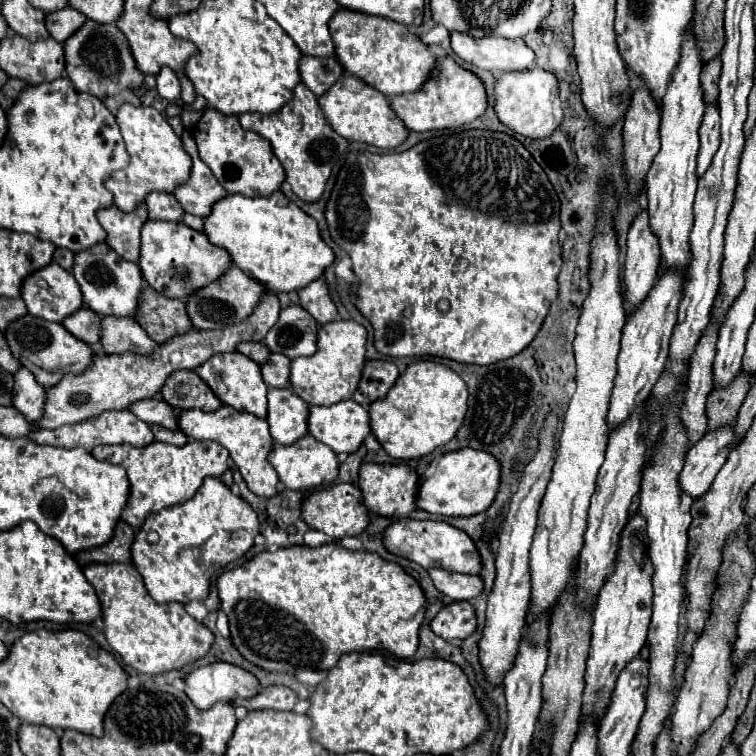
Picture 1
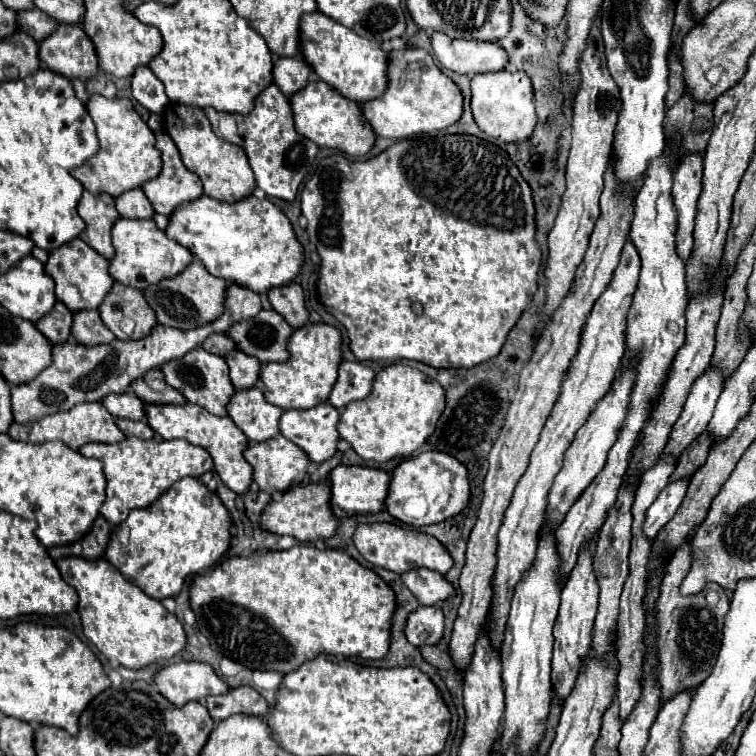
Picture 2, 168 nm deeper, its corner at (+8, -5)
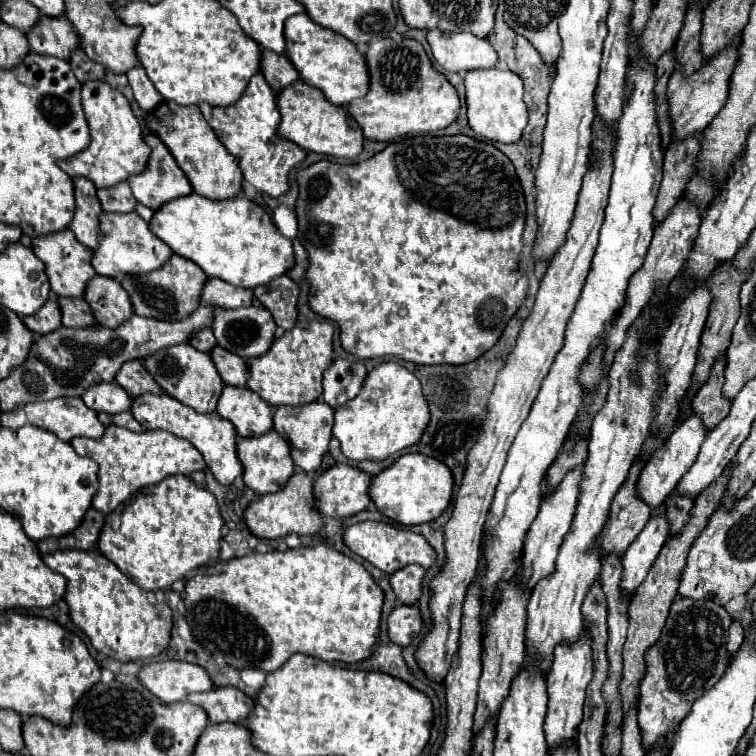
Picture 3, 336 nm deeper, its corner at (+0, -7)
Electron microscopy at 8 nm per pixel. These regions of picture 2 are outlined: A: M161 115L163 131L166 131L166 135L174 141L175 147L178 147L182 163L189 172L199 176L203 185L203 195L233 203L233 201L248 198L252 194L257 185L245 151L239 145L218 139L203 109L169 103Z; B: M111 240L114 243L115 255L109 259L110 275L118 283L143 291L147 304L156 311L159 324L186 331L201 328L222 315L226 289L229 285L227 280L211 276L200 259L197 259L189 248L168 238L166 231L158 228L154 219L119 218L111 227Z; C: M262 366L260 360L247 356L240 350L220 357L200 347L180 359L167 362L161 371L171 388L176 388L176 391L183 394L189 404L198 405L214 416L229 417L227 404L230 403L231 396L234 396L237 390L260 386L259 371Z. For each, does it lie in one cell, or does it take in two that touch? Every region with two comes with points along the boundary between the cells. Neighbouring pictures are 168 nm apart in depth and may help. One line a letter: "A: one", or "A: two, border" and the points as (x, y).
A: one
B: two, border (195, 257), (180, 273), (166, 279), (161, 279), (157, 283), (149, 285), (143, 291)
C: two, border (224, 357), (230, 382), (237, 389)

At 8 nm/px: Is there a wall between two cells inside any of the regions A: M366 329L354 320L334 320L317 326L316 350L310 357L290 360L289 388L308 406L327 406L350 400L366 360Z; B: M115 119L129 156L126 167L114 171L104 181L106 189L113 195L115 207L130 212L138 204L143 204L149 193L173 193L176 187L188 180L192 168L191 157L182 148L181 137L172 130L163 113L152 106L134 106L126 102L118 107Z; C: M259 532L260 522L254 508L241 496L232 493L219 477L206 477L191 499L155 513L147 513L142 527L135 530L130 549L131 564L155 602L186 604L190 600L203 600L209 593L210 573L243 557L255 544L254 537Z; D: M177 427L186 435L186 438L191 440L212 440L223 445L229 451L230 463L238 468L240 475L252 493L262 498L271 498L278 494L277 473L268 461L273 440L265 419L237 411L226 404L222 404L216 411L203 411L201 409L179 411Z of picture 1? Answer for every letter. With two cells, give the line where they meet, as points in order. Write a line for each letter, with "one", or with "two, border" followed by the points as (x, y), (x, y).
A: one
B: one
C: one
D: one

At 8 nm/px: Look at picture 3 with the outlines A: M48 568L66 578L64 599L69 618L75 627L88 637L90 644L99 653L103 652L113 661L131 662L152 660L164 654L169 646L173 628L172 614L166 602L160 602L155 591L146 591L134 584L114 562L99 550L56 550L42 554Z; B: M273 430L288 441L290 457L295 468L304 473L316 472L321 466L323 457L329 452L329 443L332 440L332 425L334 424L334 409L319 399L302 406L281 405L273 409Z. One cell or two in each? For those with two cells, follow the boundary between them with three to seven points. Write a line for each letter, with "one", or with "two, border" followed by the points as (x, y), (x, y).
A: one
B: one

